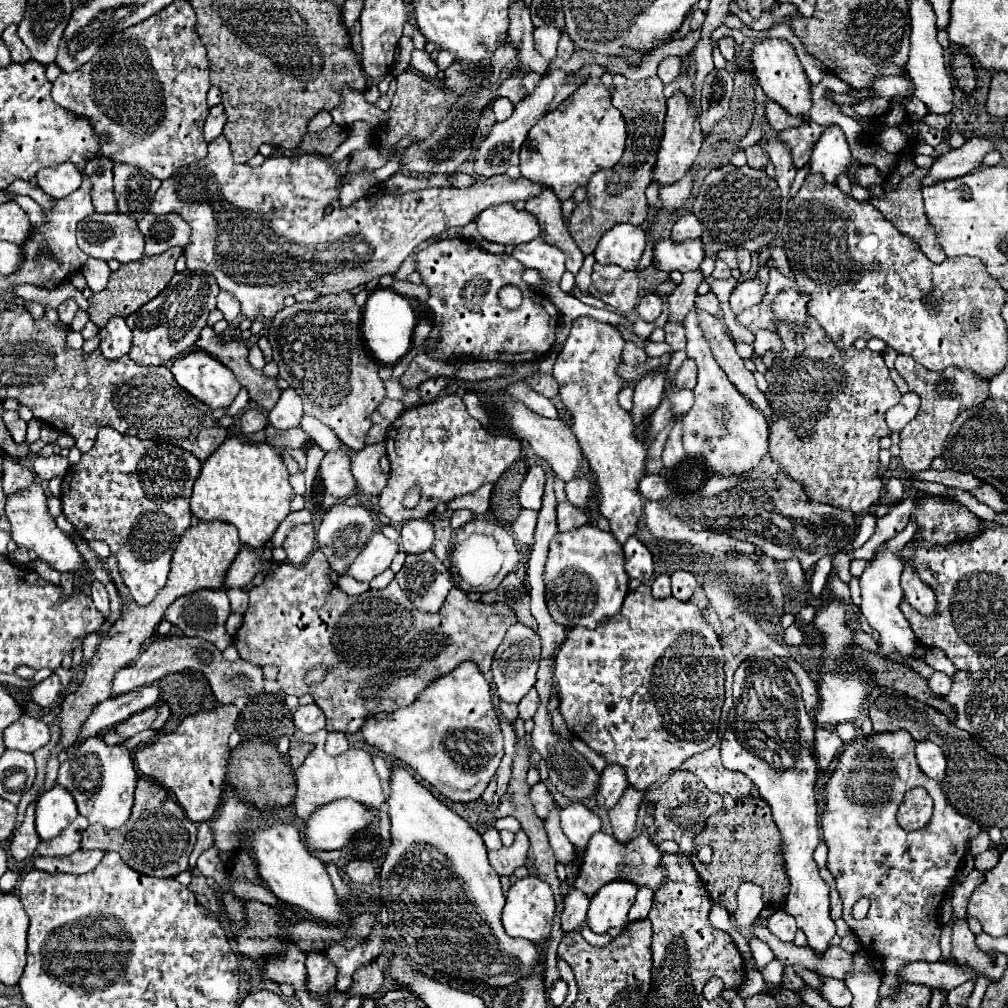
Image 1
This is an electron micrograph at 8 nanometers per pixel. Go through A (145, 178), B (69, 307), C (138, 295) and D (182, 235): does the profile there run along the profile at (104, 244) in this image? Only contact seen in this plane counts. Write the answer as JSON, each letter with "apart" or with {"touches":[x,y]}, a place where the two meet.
{"A":{"touches":[127,216]},"B":"apart","C":{"touches":[132,260]},"D":{"touches":[143,238]}}

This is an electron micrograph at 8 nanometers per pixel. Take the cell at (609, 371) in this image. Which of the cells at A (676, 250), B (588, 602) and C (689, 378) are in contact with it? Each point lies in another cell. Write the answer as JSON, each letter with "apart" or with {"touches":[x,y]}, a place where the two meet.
{"A":"apart","B":{"touches":[616,538]},"C":"apart"}

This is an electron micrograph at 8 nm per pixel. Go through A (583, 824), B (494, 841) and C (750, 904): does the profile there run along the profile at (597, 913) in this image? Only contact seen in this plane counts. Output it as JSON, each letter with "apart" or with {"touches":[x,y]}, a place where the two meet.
{"A":"apart","B":"apart","C":"apart"}

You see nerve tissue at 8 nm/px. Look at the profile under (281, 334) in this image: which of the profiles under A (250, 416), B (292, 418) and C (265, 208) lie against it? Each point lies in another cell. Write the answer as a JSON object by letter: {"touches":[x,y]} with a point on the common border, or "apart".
{"A":"apart","B":{"touches":[300,398]},"C":{"touches":[333,293]}}

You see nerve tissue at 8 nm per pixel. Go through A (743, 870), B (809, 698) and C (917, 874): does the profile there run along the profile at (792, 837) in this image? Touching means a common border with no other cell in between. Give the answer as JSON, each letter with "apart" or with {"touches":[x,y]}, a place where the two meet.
{"A":{"touches":[780,844]},"B":{"touches":[801,692]},"C":{"touches":[819,824]}}

